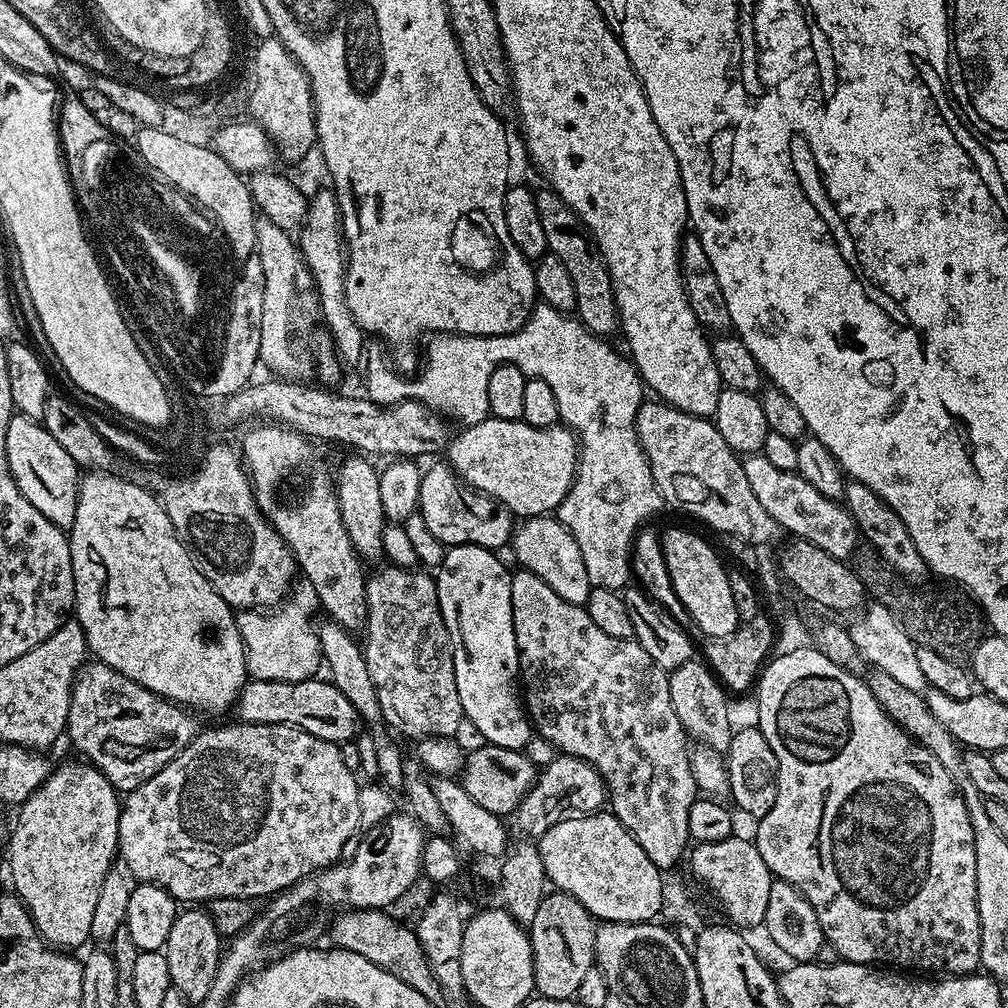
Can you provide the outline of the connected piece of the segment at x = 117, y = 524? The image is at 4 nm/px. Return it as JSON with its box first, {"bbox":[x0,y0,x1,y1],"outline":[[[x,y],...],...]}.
{"bbox":[68,470,249,713],"outline":[[[92,470],[81,479],[78,510],[74,514],[68,542],[74,570],[74,619],[82,626],[88,651],[99,663],[118,670],[118,674],[126,674],[126,678],[146,686],[146,690],[164,696],[189,710],[195,710],[197,713],[224,712],[228,708],[229,711],[249,679],[244,643],[236,625],[236,612],[220,597],[218,590],[214,590],[212,583],[205,578],[188,552],[187,546],[176,536],[174,526],[159,499],[149,489],[148,493],[142,485],[135,484],[132,480],[123,480],[120,476],[111,476],[112,474],[108,470]]]}

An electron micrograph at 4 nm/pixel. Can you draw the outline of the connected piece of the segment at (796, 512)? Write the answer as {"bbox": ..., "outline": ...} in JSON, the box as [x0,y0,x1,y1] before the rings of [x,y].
{"bbox":[743,454,858,561],"outline":[[[753,454],[743,457],[746,478],[750,482],[750,490],[762,502],[762,510],[778,522],[785,533],[791,534],[795,539],[805,540],[818,550],[826,550],[834,558],[847,561],[858,547],[858,529],[856,519],[848,513],[847,507],[840,500],[826,498],[806,478],[802,478],[796,471],[787,472],[778,470],[778,466],[772,465],[770,458],[763,454]]]}

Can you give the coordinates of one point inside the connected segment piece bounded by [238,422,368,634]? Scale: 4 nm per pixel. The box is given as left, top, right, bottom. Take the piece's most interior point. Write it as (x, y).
(293, 489)

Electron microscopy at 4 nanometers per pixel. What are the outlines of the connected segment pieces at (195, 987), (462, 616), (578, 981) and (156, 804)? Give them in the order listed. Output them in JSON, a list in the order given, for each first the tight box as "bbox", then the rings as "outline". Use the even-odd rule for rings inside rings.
[{"bbox":[162,906,222,1006],"outline":[[[188,906],[177,911],[174,926],[170,926],[170,938],[166,938],[162,949],[166,958],[166,967],[170,970],[170,982],[173,988],[182,993],[189,1005],[198,1006],[206,994],[210,994],[210,986],[214,986],[214,978],[220,969],[222,955],[222,937],[214,926],[212,915],[203,907]]]},{"bbox":[434,544,534,750],"outline":[[[454,544],[444,553],[444,561],[435,569],[434,579],[438,590],[438,606],[450,630],[454,650],[454,682],[458,682],[458,698],[462,702],[464,720],[472,723],[484,735],[483,739],[494,746],[523,750],[534,735],[531,720],[522,699],[520,682],[520,651],[514,638],[514,618],[510,606],[512,572],[491,548],[477,544]]]},{"bbox":[530,890,597,1000],"outline":[[[559,890],[544,895],[530,927],[534,982],[539,995],[555,1000],[575,997],[578,986],[582,986],[582,978],[594,967],[597,927],[597,921],[578,898]]]},{"bbox":[118,723,361,902],"outline":[[[235,723],[224,724],[221,728],[210,728],[206,732],[197,731],[190,746],[186,746],[182,754],[178,754],[166,766],[162,766],[162,770],[158,770],[154,778],[142,782],[142,786],[123,797],[118,822],[118,856],[121,861],[124,859],[123,867],[133,881],[162,886],[178,902],[207,902],[218,897],[234,896],[271,898],[283,892],[285,888],[294,887],[299,880],[304,880],[315,872],[321,872],[323,868],[337,863],[345,855],[345,848],[360,828],[358,796],[361,785],[356,782],[357,773],[352,773],[348,769],[348,764],[340,753],[341,745],[314,738],[314,734],[306,734],[306,730],[289,724]]]}]

